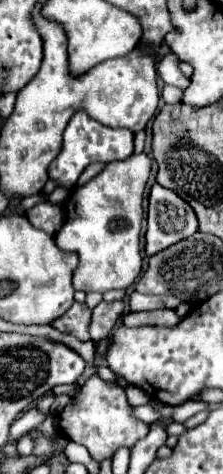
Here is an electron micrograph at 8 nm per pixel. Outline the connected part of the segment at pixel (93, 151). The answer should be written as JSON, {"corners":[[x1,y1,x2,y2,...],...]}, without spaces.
{"corners":[[77,112,71,122,65,128,63,134,63,148,55,162,49,166,49,176,59,182,59,186,73,190,77,184,77,178,91,162,115,162,125,160,133,154,133,132,125,128,109,128,99,124,97,120,89,118,83,112]]}

